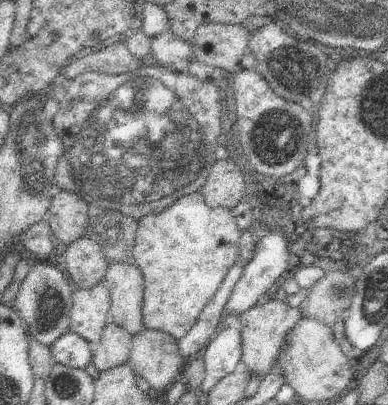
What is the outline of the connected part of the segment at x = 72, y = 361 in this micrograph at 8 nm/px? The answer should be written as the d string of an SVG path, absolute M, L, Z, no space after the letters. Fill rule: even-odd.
M71 331L59 337L51 347L54 361L72 369L85 369L92 362L95 348Z

